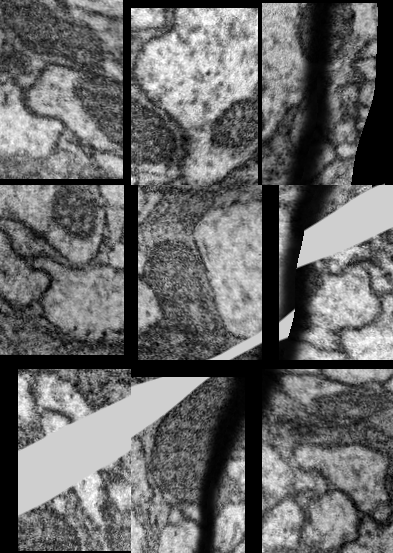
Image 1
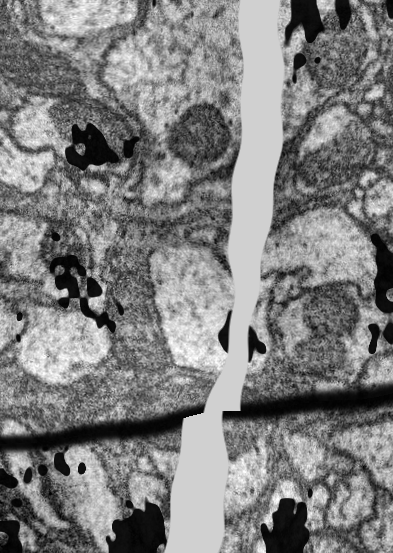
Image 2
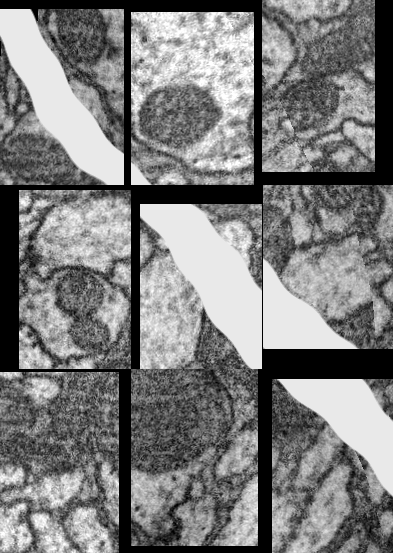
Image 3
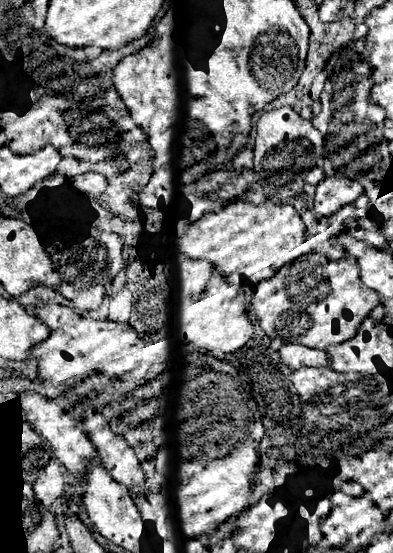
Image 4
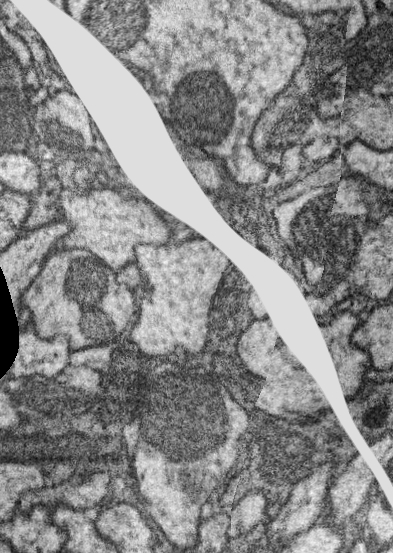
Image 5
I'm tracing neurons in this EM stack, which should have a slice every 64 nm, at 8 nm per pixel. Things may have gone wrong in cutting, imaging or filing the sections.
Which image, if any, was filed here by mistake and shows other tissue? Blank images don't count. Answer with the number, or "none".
none

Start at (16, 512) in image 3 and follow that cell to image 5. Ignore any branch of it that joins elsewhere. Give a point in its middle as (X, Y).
(31, 535)

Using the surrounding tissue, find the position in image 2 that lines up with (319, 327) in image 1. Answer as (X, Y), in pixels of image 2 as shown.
(358, 361)

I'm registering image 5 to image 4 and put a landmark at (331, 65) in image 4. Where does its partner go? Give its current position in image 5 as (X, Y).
(17, 46)

